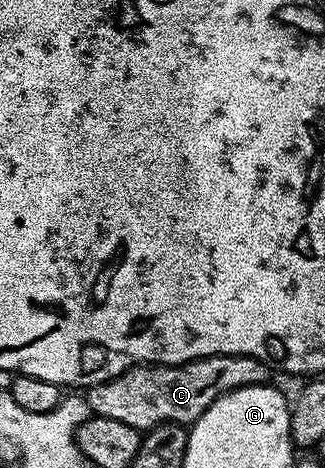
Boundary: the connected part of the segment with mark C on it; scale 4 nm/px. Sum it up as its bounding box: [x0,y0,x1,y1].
[85,354,273,432]

